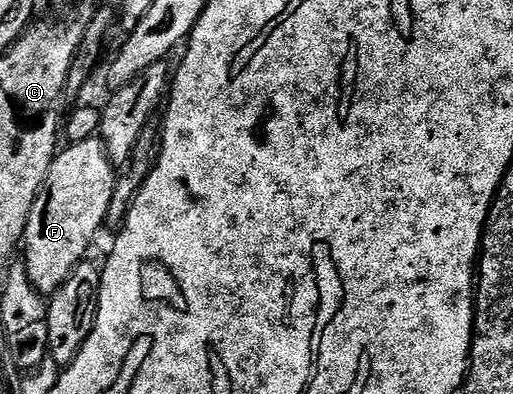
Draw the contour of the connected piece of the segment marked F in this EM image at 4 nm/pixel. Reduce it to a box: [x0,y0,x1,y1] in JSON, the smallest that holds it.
[21,140,117,298]

